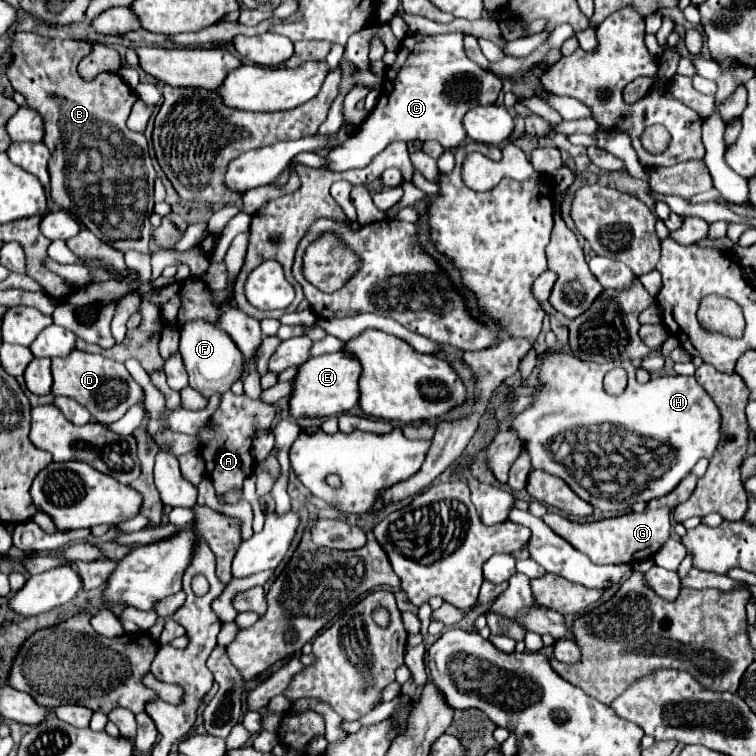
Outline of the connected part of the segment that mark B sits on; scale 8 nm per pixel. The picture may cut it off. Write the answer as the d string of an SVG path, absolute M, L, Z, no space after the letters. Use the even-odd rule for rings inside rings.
M15 31L11 35L13 61L7 77L13 89L23 93L27 105L35 107L45 121L43 143L51 151L49 175L53 201L71 211L87 229L115 249L149 253L155 169L145 135L125 125L137 95L117 73L99 73L95 81L83 81L77 65L91 49L91 41ZM89 151L99 151L107 165L87 165Z

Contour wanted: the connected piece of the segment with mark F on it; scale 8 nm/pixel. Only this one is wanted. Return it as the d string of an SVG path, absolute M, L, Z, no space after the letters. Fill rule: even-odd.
M199 319L199 321L191 321L185 327L181 327L179 333L181 333L179 353L189 373L189 387L193 387L195 391L199 391L201 395L209 399L213 393L229 391L231 385L237 379L241 379L243 355L223 329Z

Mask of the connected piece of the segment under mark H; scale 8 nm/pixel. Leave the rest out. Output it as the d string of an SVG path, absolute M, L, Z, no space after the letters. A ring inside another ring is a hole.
M557 351L547 353L539 365L539 385L541 387L535 393L533 403L511 419L509 429L515 431L517 437L525 443L525 451L531 457L533 469L543 469L555 477L563 477L563 481L567 481L567 485L571 485L571 489L575 489L575 493L579 493L579 497L583 497L583 501L591 503L595 509L623 513L623 511L629 511L629 505L633 505L635 501L647 503L655 497L667 495L693 469L693 465L701 457L711 459L711 455L715 453L717 443L719 443L721 417L719 417L719 409L715 407L711 397L705 393L705 389L695 381L695 377L661 375L661 377L655 377L649 383L641 385L635 379L635 367L631 361L617 361L617 367L625 367L629 373L631 393L623 393L619 397L607 395L603 391L603 375L613 367L615 367L613 361L599 365L599 363L579 361L579 357L573 357L569 353L557 353ZM613 429L623 429L623 433L633 439L627 445L647 445L647 477L645 475L641 477L641 473L645 473L645 471L641 471L637 467L633 469L633 465L629 467L625 457L621 457L619 451L627 451L623 447L625 441L619 443ZM647 437L655 439L657 443L663 441L663 445L661 443L657 445L657 453L659 453L657 457L653 451L649 451L651 439L647 439Z

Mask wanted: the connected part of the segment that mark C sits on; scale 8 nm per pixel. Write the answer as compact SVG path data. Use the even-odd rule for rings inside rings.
M461 31L441 35L407 35L399 45L397 61L385 73L377 107L357 127L355 135L347 137L339 149L333 149L329 153L327 169L341 173L347 169L365 167L393 141L433 139L439 141L445 149L457 149L465 139L461 125L465 111L477 105L495 103L501 91L501 79L497 75L483 71L477 63L467 59L463 37L465 35Z

